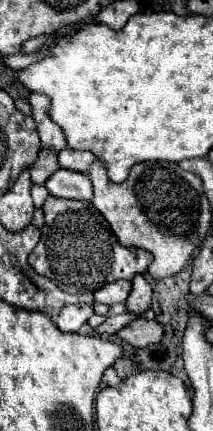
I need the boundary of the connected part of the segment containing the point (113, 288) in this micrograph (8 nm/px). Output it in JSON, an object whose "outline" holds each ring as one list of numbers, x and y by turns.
{"outline":[[115,281,109,283,105,287,101,287,99,291,95,291,95,301,97,303,105,303,105,305,113,305,113,303,123,303,131,293,131,281]]}

